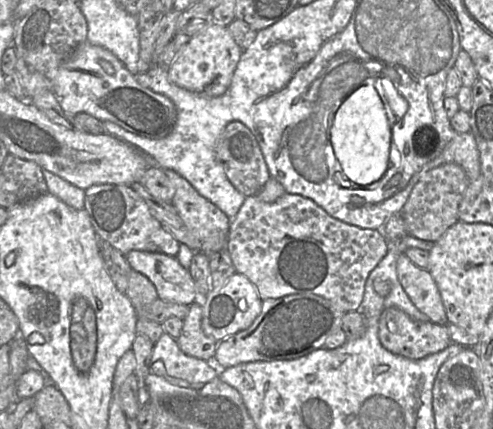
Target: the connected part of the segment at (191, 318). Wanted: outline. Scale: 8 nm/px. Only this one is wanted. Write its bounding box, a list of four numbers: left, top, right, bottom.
[176,300,220,362]

